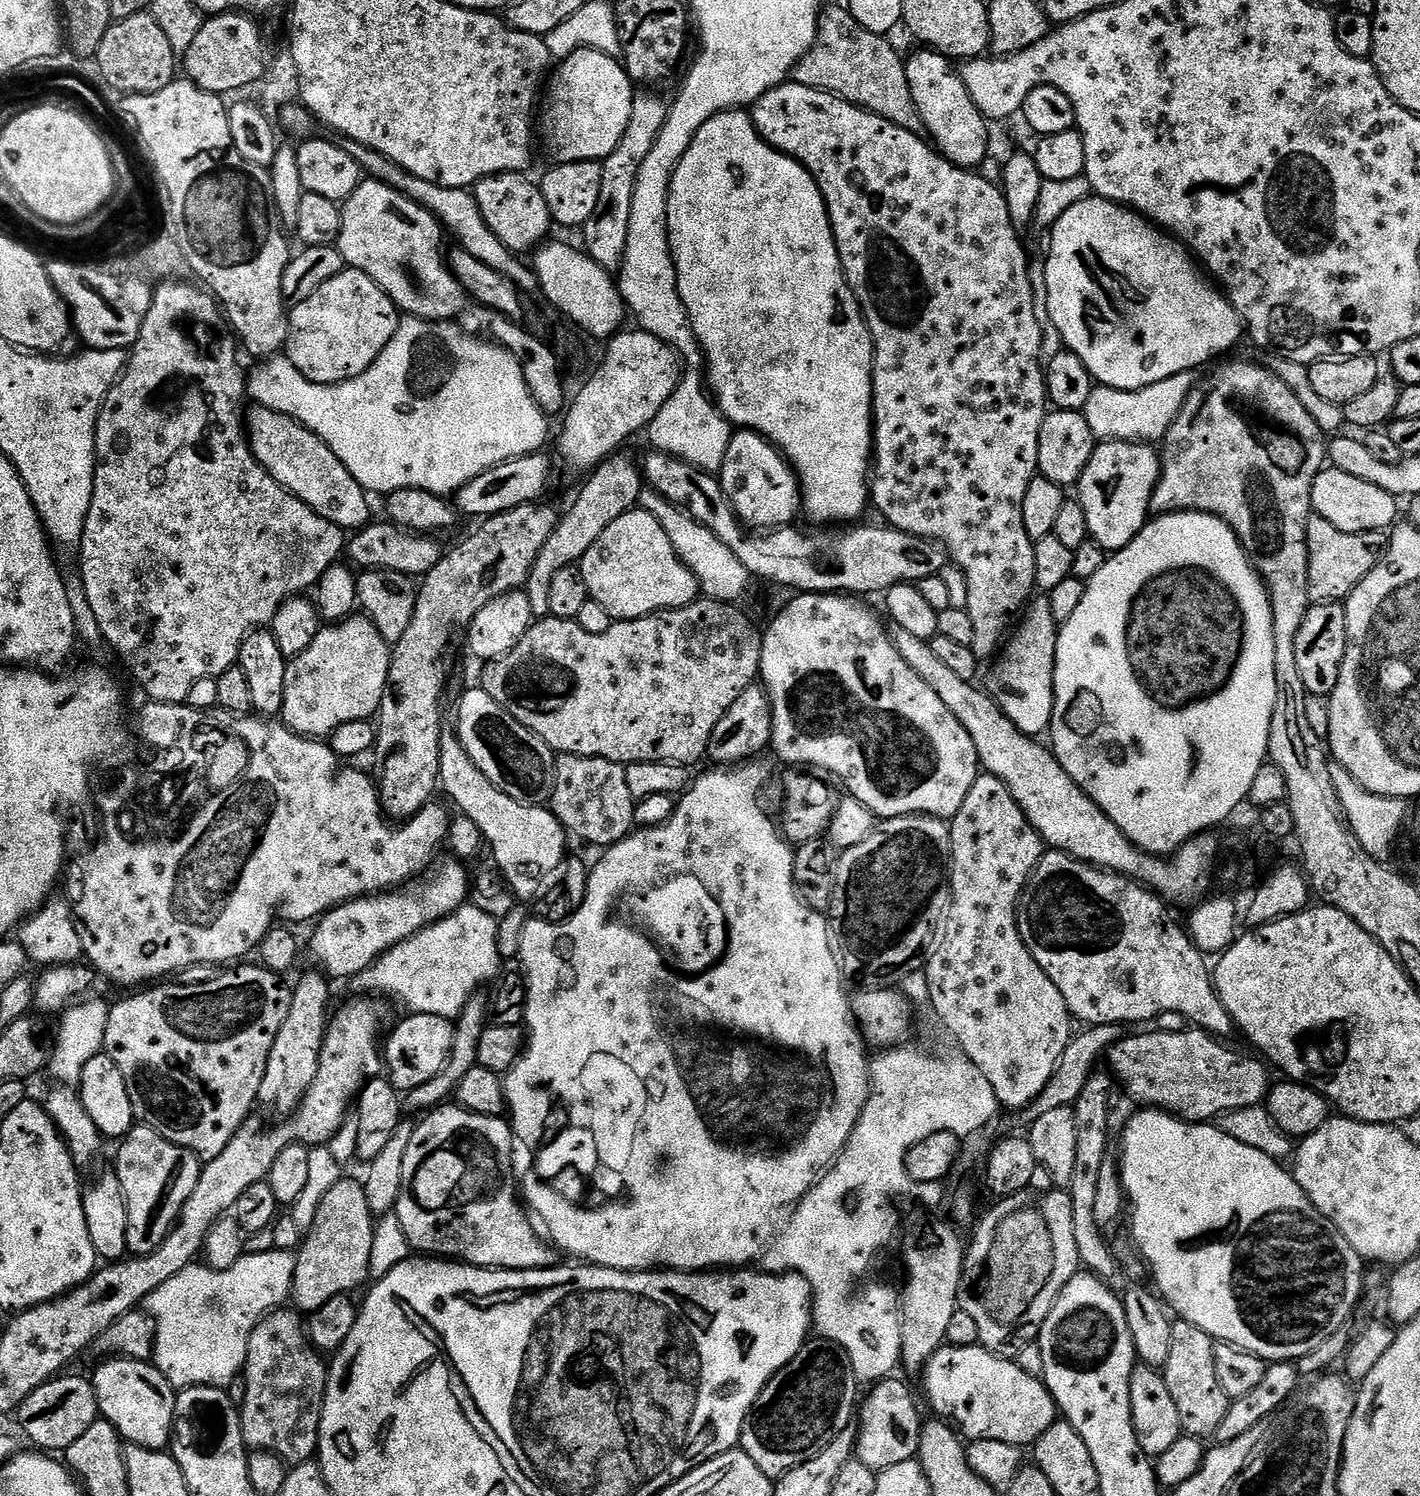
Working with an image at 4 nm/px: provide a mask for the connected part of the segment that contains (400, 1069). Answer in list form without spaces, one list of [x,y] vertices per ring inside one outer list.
[[[414,1012],[405,1015],[403,1018],[405,1020],[393,1030],[392,1037],[389,1040],[387,1037],[386,1043],[382,1048],[382,1055],[386,1065],[387,1079],[391,1080],[393,1088],[397,1092],[406,1094],[410,1090],[422,1086],[422,1082],[430,1082],[446,1066],[454,1046],[456,1025],[453,1021],[442,1018],[438,1014],[418,1014]]]

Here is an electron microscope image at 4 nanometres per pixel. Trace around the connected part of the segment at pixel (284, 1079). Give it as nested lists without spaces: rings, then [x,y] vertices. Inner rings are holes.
[[[319,970],[308,972],[292,988],[290,1014],[286,1014],[286,1022],[282,1022],[282,1030],[278,1030],[278,1038],[274,1038],[274,1046],[270,1050],[270,1058],[266,1062],[266,1074],[262,1074],[259,1107],[269,1108],[272,1112],[293,1113],[314,1074],[318,1070],[320,1051],[324,1045],[324,1034],[328,1031],[330,1013],[328,999],[332,992],[328,989],[329,977]]]

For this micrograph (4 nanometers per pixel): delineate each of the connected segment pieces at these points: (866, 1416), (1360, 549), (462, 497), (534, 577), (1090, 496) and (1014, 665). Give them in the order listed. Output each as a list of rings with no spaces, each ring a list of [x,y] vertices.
[[[889,1378],[879,1381],[869,1391],[873,1392],[865,1400],[863,1397],[862,1403],[858,1408],[858,1424],[860,1420],[860,1428],[858,1427],[856,1432],[854,1456],[855,1459],[861,1460],[866,1466],[870,1466],[870,1470],[874,1473],[880,1473],[888,1467],[897,1466],[900,1462],[916,1460],[920,1451],[920,1429],[922,1427],[920,1412],[916,1409],[916,1400],[912,1397],[911,1390],[902,1381],[896,1379]]]
[[[1313,515],[1308,520],[1308,557],[1310,558],[1310,601],[1312,604],[1335,604],[1349,595],[1380,563],[1388,536],[1384,532],[1350,534],[1330,526],[1326,518]]]
[[[543,451],[533,452],[530,456],[519,456],[516,460],[508,460],[483,472],[454,494],[455,511],[461,517],[487,518],[514,510],[523,504],[537,503],[543,497],[540,495],[552,484],[552,460],[544,455]]]
[[[613,454],[599,468],[595,469],[585,479],[589,480],[585,482],[584,489],[577,494],[572,509],[565,516],[563,513],[559,517],[556,529],[553,530],[546,542],[546,546],[542,548],[542,554],[536,559],[526,585],[533,617],[548,618],[552,616],[550,610],[550,584],[554,574],[558,574],[560,570],[579,565],[580,560],[594,546],[598,538],[602,537],[606,528],[641,503],[641,465],[637,461],[635,464],[630,457],[624,455]]]
[[[1109,440],[1097,443],[1090,462],[1078,485],[1078,499],[1082,510],[1086,510],[1086,526],[1089,537],[1111,554],[1125,548],[1144,529],[1152,511],[1152,495],[1160,480],[1160,452],[1151,443],[1131,444],[1125,440]]]
[[[1047,598],[1040,599],[1033,599],[1027,605],[1026,615],[995,657],[986,685],[988,695],[1004,711],[1006,718],[1010,718],[1010,722],[1014,722],[1014,726],[1018,726],[1022,734],[1033,738],[1043,737],[1043,732],[1045,735],[1052,727],[1054,670],[1058,646],[1058,625],[1050,602]]]

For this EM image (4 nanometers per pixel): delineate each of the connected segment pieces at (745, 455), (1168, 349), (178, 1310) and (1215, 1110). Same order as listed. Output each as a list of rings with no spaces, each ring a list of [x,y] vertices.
[[[747,430],[733,431],[730,446],[726,446],[726,458],[718,473],[720,487],[723,488],[726,498],[732,504],[736,515],[749,529],[752,530],[775,530],[793,523],[792,520],[802,512],[802,497],[800,494],[800,482],[792,465],[784,459],[783,452],[775,448],[764,436],[757,432]]]
[[[1089,198],[1070,206],[1051,227],[1050,235],[1052,245],[1043,261],[1050,324],[1064,339],[1063,347],[1082,358],[1082,366],[1090,370],[1097,385],[1118,390],[1154,386],[1154,382],[1174,374],[1200,370],[1215,356],[1230,351],[1240,335],[1245,335],[1240,315],[1223,291],[1205,275],[1193,253],[1147,216],[1112,200]]]
[[[269,1249],[245,1253],[229,1269],[215,1270],[200,1262],[191,1264],[148,1295],[146,1311],[156,1323],[154,1363],[173,1388],[183,1390],[201,1384],[227,1389],[243,1373],[250,1334],[264,1316],[281,1307],[291,1295],[297,1253],[291,1249]]]
[[[1203,1030],[1151,1031],[1141,1036],[1125,1035],[1112,1056],[1112,1068],[1121,1086],[1140,1106],[1151,1106],[1189,1122],[1212,1122],[1225,1113],[1259,1105],[1268,1096],[1269,1069],[1259,1059],[1239,1056]]]

